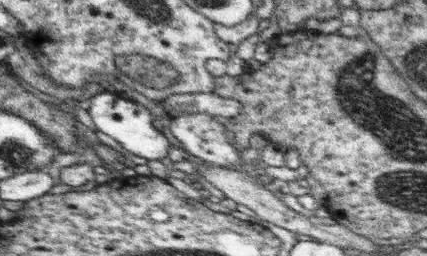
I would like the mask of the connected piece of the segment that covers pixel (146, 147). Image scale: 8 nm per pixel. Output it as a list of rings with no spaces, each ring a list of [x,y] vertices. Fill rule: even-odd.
[[[105,90],[90,99],[88,113],[98,130],[106,133],[112,139],[116,139],[130,154],[134,154],[144,161],[168,158],[171,143],[160,130],[154,127],[152,114],[144,106],[128,100],[125,96],[120,98],[116,96],[116,93],[109,93]]]

